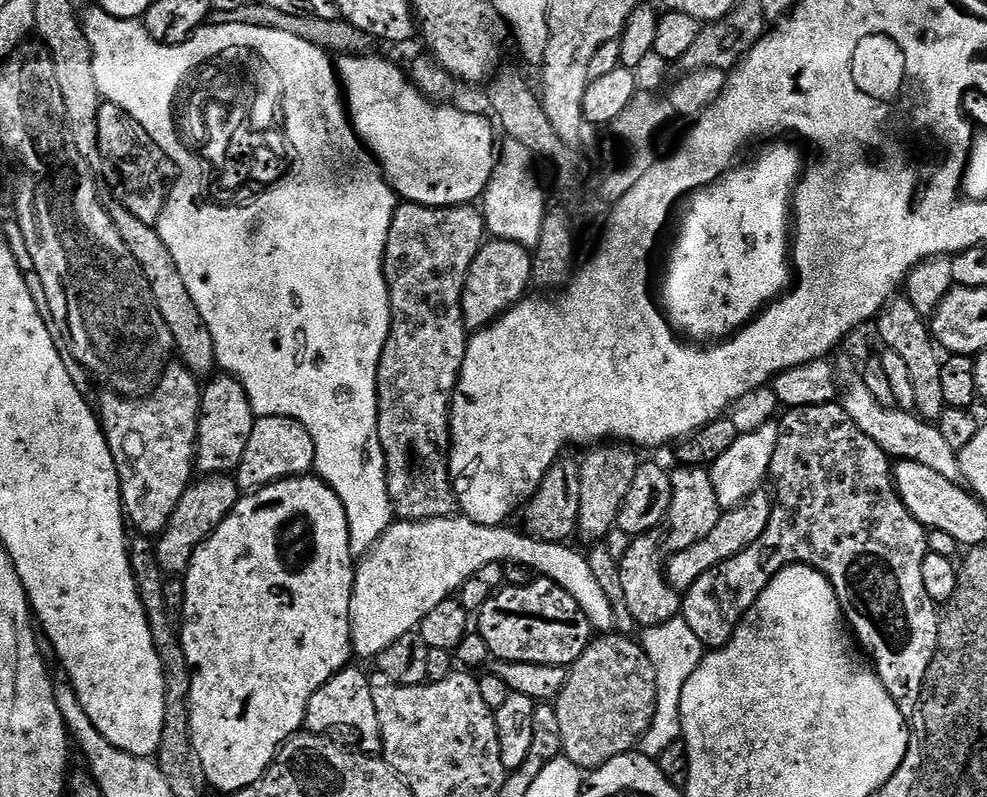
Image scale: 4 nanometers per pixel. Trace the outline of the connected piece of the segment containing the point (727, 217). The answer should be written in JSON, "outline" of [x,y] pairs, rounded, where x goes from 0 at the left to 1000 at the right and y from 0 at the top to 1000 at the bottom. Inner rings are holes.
{"outline":[[[784,181],[755,211],[743,210],[724,231],[702,241],[692,257],[694,261],[689,271],[689,287],[685,291],[685,302],[677,321],[677,338],[673,341],[671,386],[682,413],[690,418],[693,415],[694,423],[702,422],[697,423],[702,428],[713,427],[705,429],[725,429],[741,423],[799,365],[800,252],[809,230],[805,201],[806,191],[800,182]],[[720,276],[725,276],[729,286],[720,286],[717,282]]]}

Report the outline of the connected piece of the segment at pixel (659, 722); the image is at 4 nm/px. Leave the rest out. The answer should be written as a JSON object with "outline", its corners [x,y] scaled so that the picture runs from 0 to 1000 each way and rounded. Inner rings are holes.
{"outline":[[[691,773],[680,777],[679,780],[668,783],[666,787],[659,787],[650,793],[648,809],[660,834],[663,836],[665,853],[665,876],[667,890],[661,910],[649,925],[648,941],[653,950],[667,951],[673,944],[675,936],[681,934],[685,923],[685,910],[687,896],[684,888],[686,878],[690,873],[694,856],[715,822],[715,814],[710,804],[703,795],[697,782]],[[681,888],[681,891],[678,891]]]}

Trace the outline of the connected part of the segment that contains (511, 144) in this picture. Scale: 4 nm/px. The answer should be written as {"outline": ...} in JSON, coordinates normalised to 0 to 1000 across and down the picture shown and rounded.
{"outline":[[[512,174],[511,187],[506,187],[503,212],[498,216],[498,231],[507,235],[507,267],[501,271],[501,279],[511,286],[511,291],[502,300],[525,304],[531,311],[542,312],[549,294],[549,279],[557,257],[551,252],[551,236],[545,222],[539,217],[541,197],[529,178]]]}

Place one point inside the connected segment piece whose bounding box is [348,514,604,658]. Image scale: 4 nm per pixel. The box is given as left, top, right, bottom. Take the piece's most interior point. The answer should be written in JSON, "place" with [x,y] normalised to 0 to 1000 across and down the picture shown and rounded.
{"place":[419,709]}

